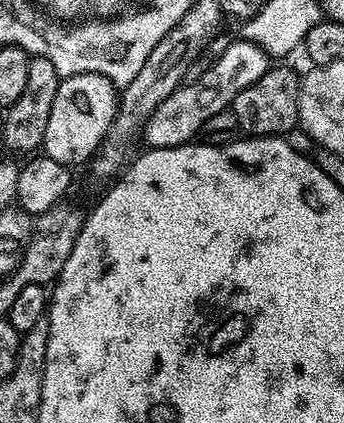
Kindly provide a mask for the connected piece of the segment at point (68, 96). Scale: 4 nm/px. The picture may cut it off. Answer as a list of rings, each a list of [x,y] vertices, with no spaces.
[[[80,73],[59,79],[56,98],[52,101],[54,116],[48,114],[50,128],[44,129],[41,151],[48,158],[67,166],[82,164],[91,159],[103,147],[102,139],[113,129],[118,114],[120,92],[106,76]]]

